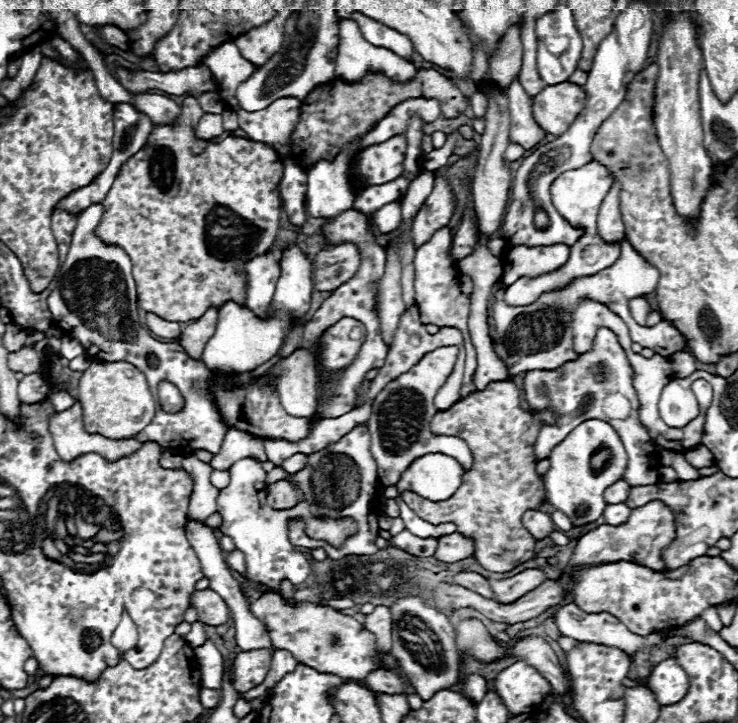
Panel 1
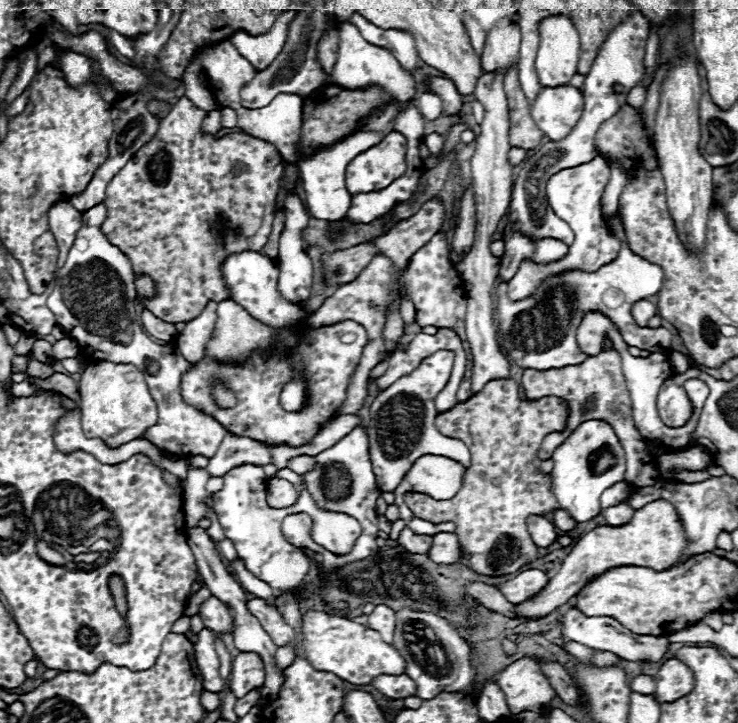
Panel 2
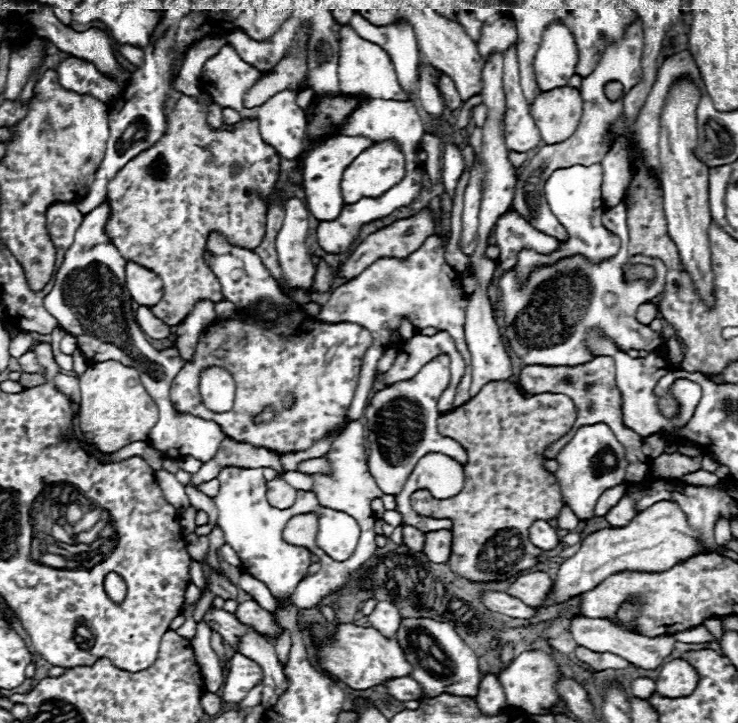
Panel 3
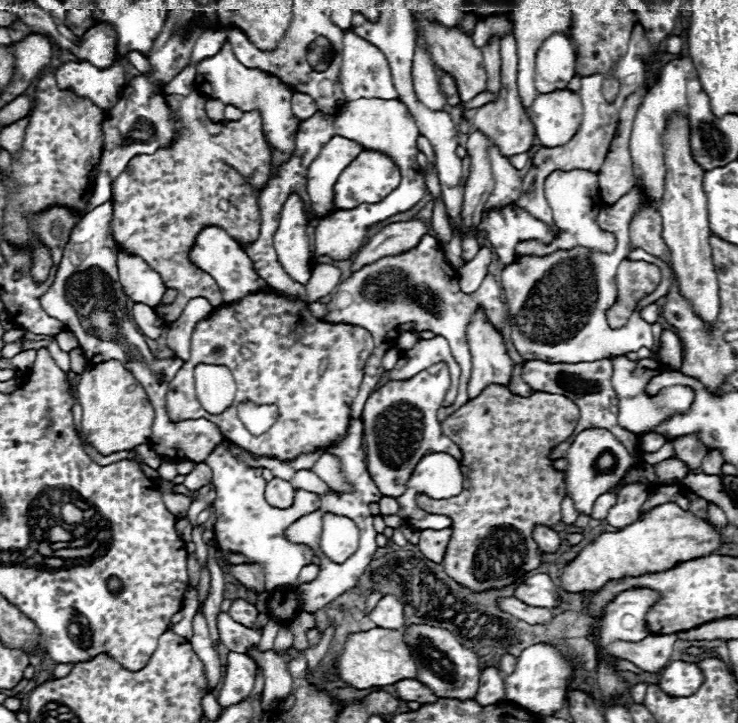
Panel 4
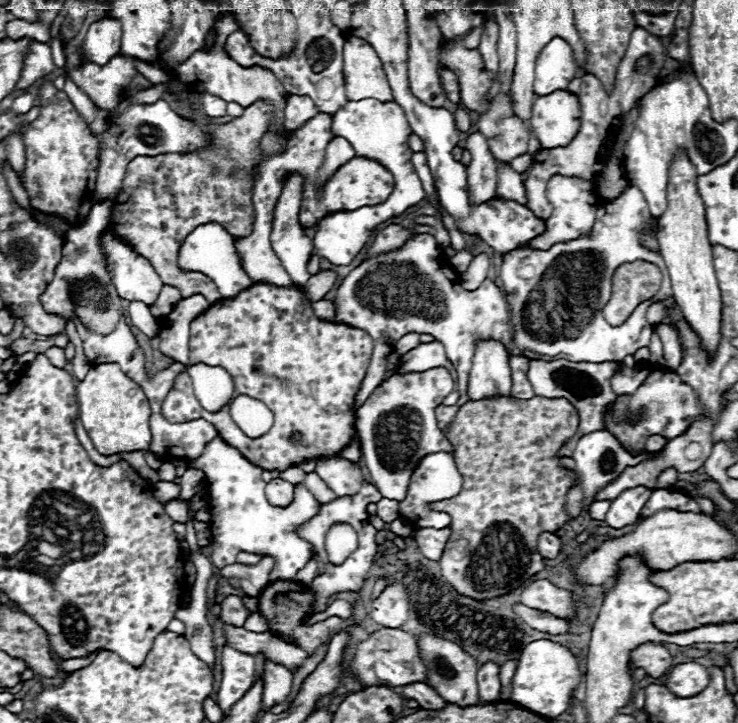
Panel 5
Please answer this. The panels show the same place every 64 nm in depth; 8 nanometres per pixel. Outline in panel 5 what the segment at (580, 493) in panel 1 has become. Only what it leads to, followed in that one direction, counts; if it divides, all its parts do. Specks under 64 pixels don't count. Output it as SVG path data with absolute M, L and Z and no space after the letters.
M596 430L582 436L572 458L576 460L574 472L582 478L584 486L584 510L588 510L598 488L604 488L622 474L624 468L634 466L634 456L630 456L608 430Z

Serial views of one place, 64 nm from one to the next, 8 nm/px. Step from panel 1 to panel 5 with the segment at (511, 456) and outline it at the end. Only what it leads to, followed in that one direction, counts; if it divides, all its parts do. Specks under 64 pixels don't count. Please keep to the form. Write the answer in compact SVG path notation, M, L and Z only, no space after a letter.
M510 396L486 400L486 410L458 410L448 440L454 444L452 456L462 472L464 486L458 496L432 504L434 510L446 512L452 518L452 536L446 542L446 552L442 552L438 564L442 578L450 582L456 592L462 592L462 596L470 596L472 600L498 598L516 590L524 580L530 580L544 568L542 556L536 550L538 536L542 532L556 532L570 522L566 494L572 488L574 474L558 464L558 450L576 434L576 428L578 412L564 398L548 400L534 396L530 400L514 400Z

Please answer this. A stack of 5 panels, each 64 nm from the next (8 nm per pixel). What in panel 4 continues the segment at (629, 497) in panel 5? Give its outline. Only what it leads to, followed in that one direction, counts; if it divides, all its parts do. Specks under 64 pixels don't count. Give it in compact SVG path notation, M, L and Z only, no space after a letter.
M629 484L618 491L618 500L610 508L606 522L614 528L624 528L638 520L642 514L642 504L646 502L646 496L650 496L650 489L646 484Z

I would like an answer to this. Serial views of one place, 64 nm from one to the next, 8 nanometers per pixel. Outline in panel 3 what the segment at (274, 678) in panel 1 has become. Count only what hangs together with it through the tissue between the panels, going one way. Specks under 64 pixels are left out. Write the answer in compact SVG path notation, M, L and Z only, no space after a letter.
M284 630L284 632L278 636L278 640L274 642L274 648L276 648L276 654L278 654L280 662L284 664L284 662L288 660L288 652L290 652L290 648L292 648L292 636L290 636L290 630Z

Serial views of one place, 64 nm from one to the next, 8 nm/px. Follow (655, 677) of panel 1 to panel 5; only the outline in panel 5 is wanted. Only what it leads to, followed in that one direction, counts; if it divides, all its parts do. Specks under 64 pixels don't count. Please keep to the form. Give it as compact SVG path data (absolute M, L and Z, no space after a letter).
M686 662L686 664L678 664L674 666L670 672L668 672L668 682L666 682L666 688L676 694L676 696L682 696L682 698L690 698L690 696L696 696L698 692L702 692L708 682L710 682L710 676L708 676L708 670L696 662Z

